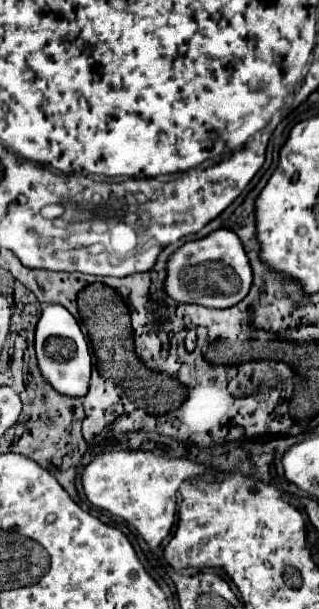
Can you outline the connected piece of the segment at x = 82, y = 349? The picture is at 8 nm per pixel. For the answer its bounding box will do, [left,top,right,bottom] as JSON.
[35,305,91,397]

